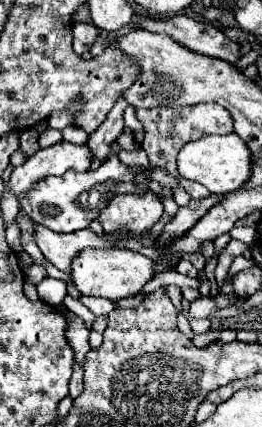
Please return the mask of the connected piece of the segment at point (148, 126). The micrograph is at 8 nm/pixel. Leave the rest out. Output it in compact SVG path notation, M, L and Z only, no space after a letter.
M199 104L187 108L155 108L155 110L137 110L137 118L143 124L145 138L141 148L147 152L151 168L167 170L171 176L178 176L180 185L193 199L209 196L211 193L203 185L194 181L180 178L177 170L176 157L179 148L191 140L199 140L207 134L231 134L233 132L233 118L231 114L217 104Z

